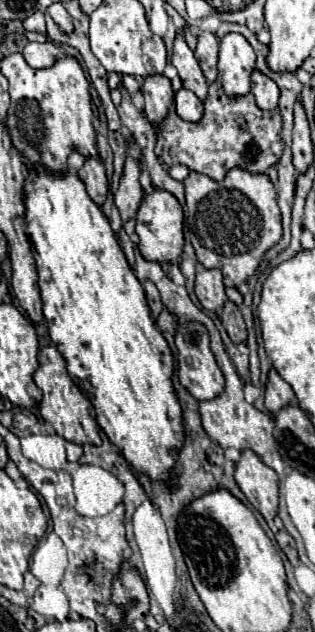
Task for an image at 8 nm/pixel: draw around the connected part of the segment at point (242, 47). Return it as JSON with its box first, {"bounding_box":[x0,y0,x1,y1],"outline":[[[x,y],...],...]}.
{"bounding_box":[218,34,256,98],"outline":[[[226,34],[220,40],[218,74],[230,98],[250,92],[250,74],[256,68],[254,48],[242,34]]]}

